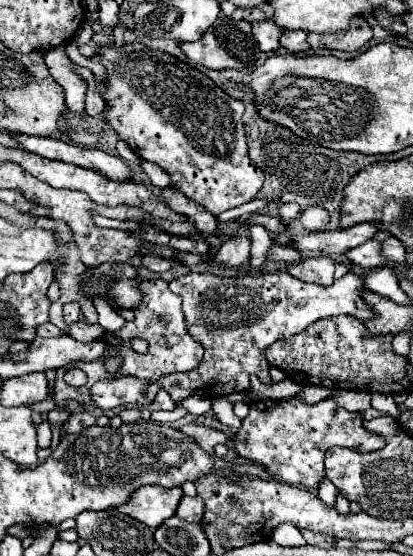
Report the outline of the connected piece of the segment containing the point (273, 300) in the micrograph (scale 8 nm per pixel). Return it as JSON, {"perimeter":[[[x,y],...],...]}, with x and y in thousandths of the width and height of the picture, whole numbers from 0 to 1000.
{"perimeter":[[[453,491],[409,509],[409,520],[443,538],[448,585],[458,603],[496,624],[482,664],[438,674],[404,674],[385,682],[385,692],[409,703],[424,725],[492,707],[487,714],[525,718],[554,707],[598,703],[608,678],[617,674],[632,689],[656,689],[651,649],[642,628],[666,613],[685,613],[729,599],[743,585],[806,567],[855,567],[864,574],[903,570],[903,559],[879,545],[874,523],[879,502],[860,491],[806,505],[797,516],[734,509],[695,491],[651,495],[598,495],[598,498],[521,498]]]}

